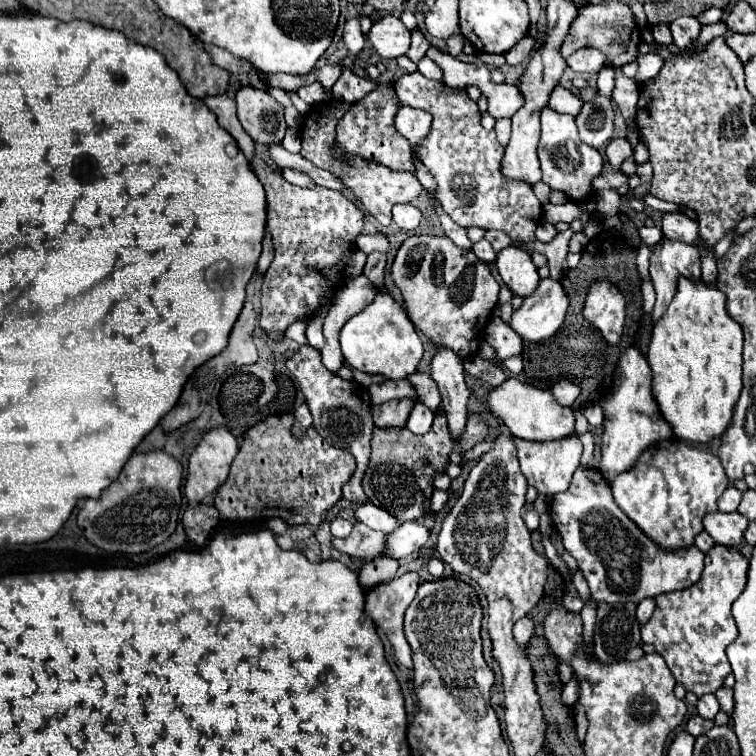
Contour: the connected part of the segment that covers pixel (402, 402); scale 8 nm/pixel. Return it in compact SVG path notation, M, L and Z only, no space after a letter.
M410 397L394 399L382 405L372 405L372 417L376 427L404 427L412 407L414 407L414 399Z

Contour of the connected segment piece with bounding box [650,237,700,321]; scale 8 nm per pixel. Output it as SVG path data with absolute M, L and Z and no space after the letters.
M666 237L652 245L650 251L650 277L656 291L652 319L656 321L670 305L676 293L678 277L686 277L694 283L700 281L700 253L694 245L670 241Z

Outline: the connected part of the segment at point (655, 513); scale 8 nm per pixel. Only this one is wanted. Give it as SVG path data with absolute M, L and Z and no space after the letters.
M664 439L656 445L650 445L640 459L626 469L626 473L618 473L612 481L612 495L618 507L650 537L654 543L658 543L664 549L682 549L690 547L694 543L694 537L704 529L702 527L702 517L706 513L714 513L718 509L716 501L724 493L724 489L730 485L726 479L720 459L708 451L694 449L682 441L674 439Z

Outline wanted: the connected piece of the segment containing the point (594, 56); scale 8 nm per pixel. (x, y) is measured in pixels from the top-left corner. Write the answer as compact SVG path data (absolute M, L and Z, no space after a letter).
M578 49L566 59L566 63L574 73L582 75L596 75L604 67L602 53L598 53L598 49Z

